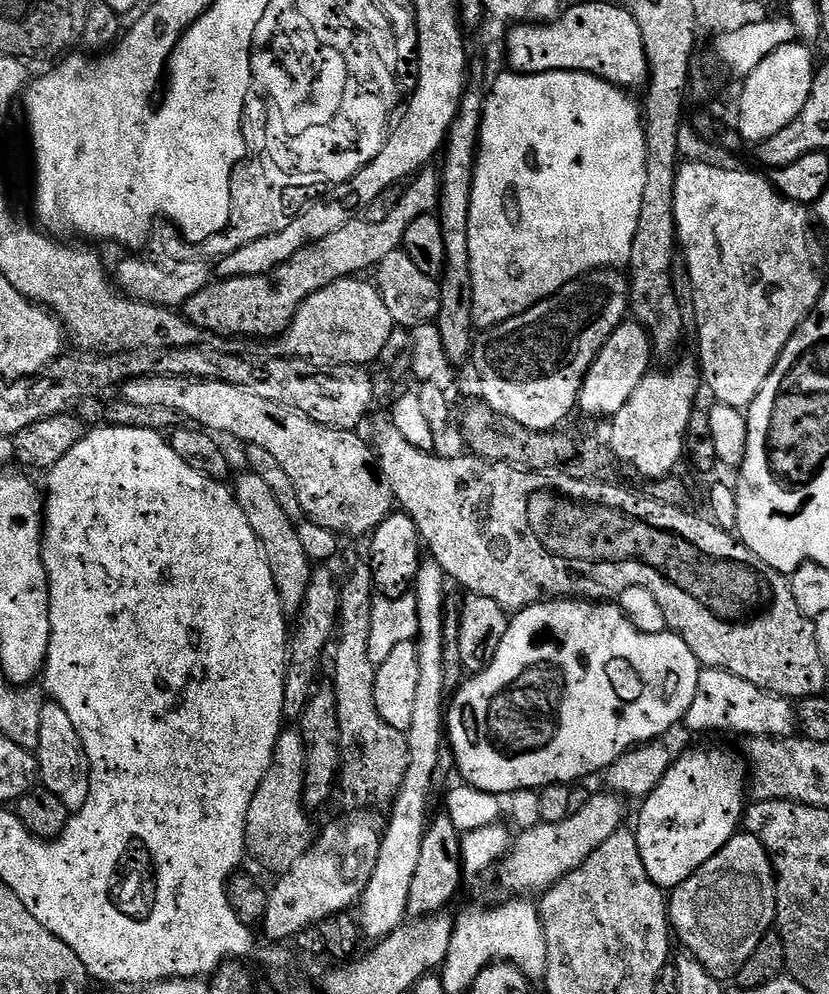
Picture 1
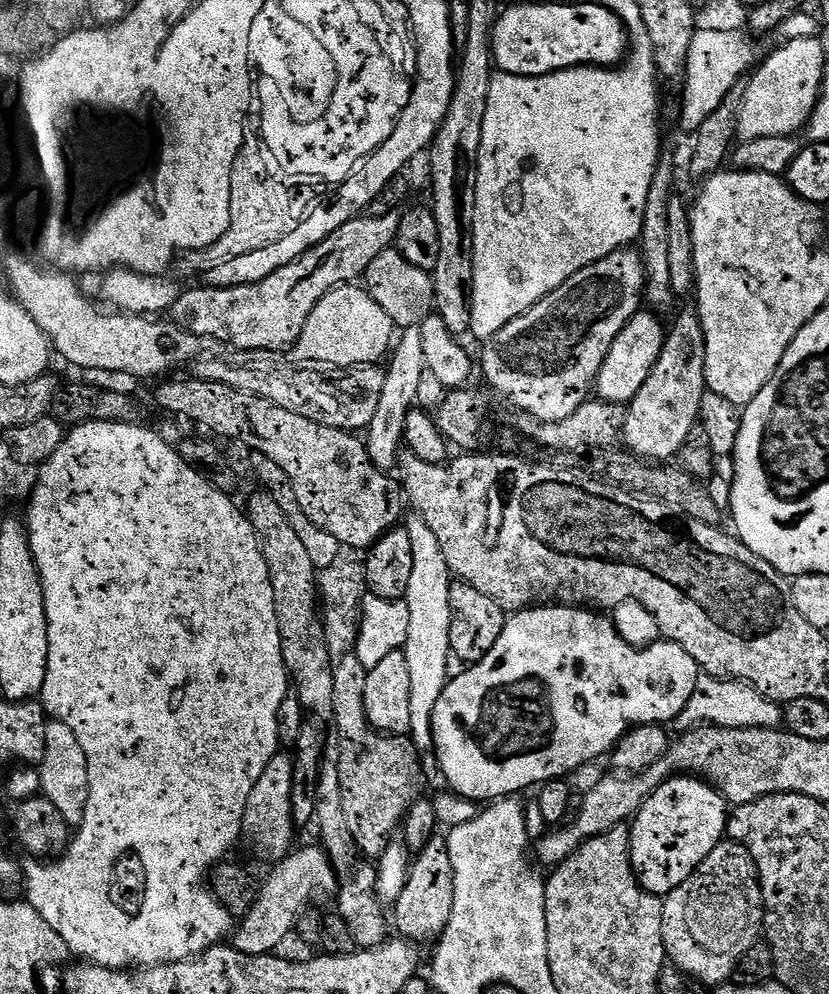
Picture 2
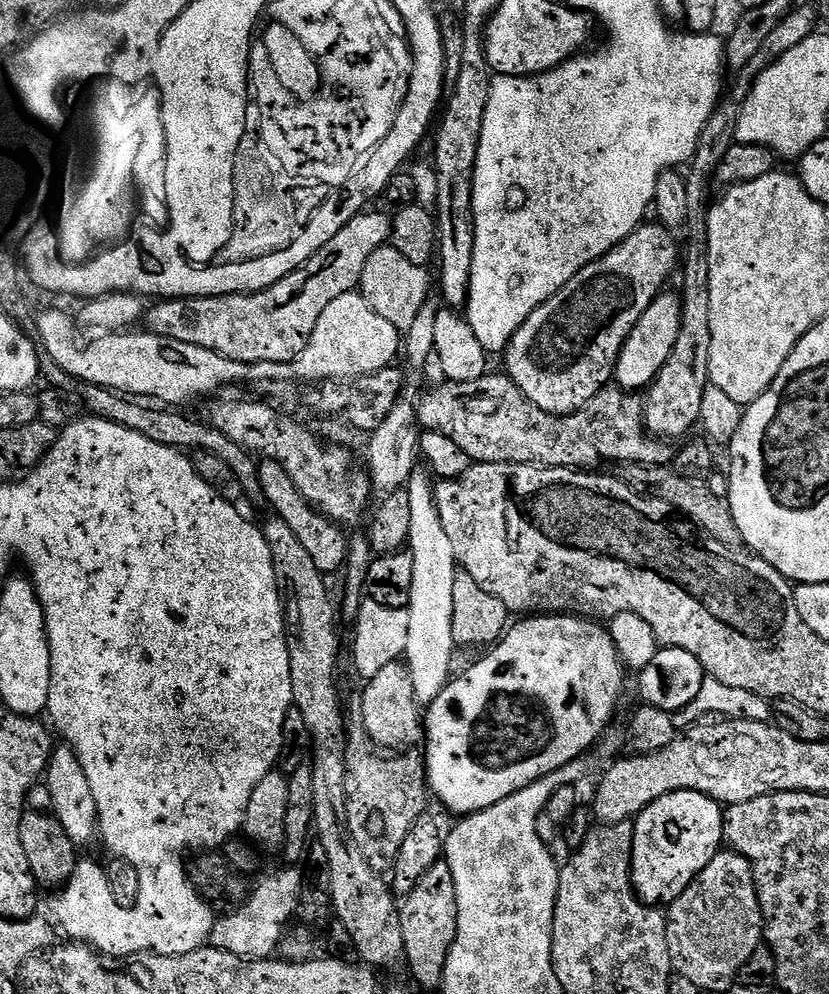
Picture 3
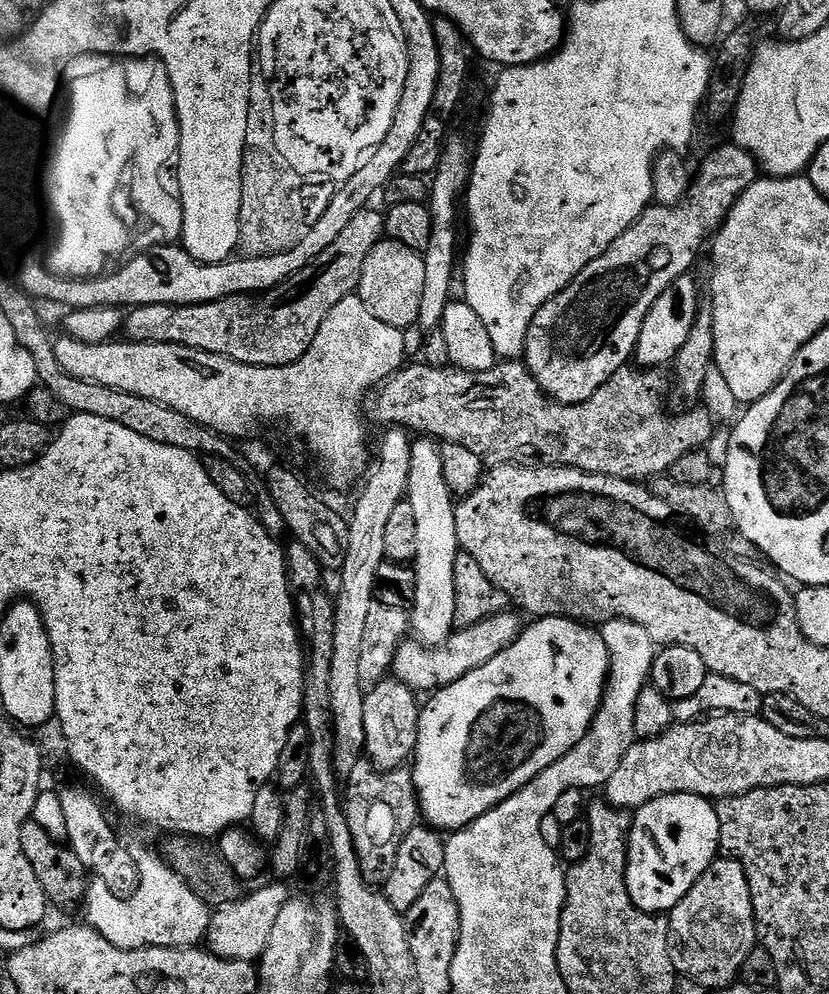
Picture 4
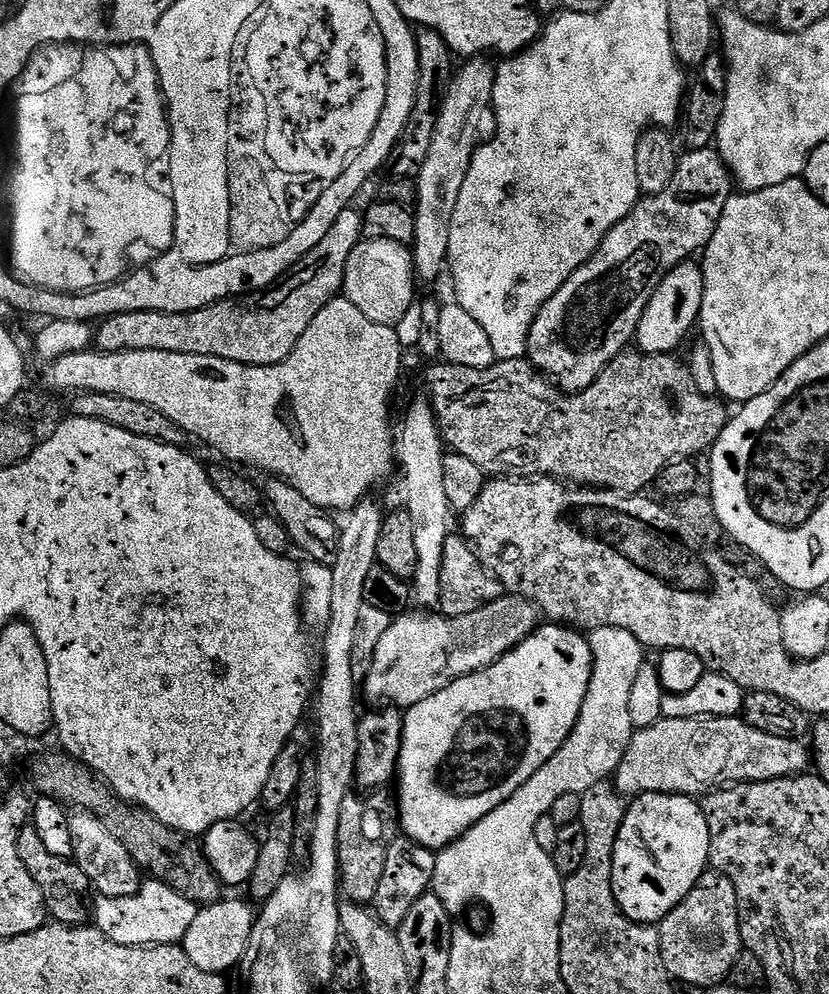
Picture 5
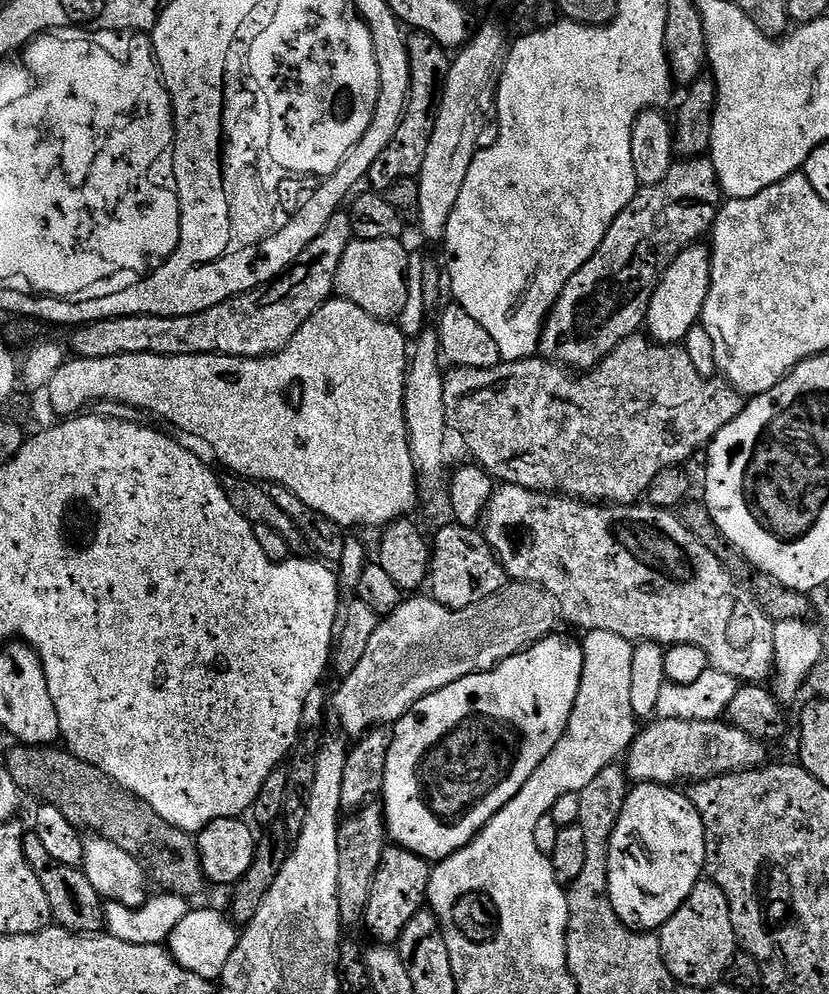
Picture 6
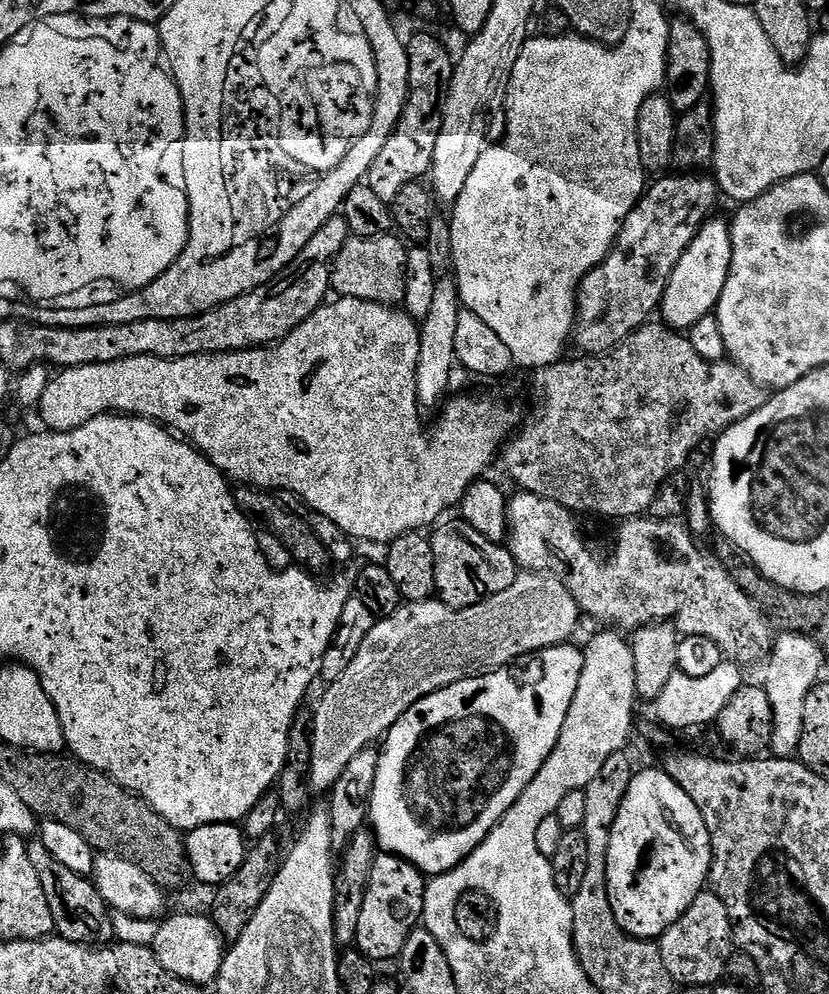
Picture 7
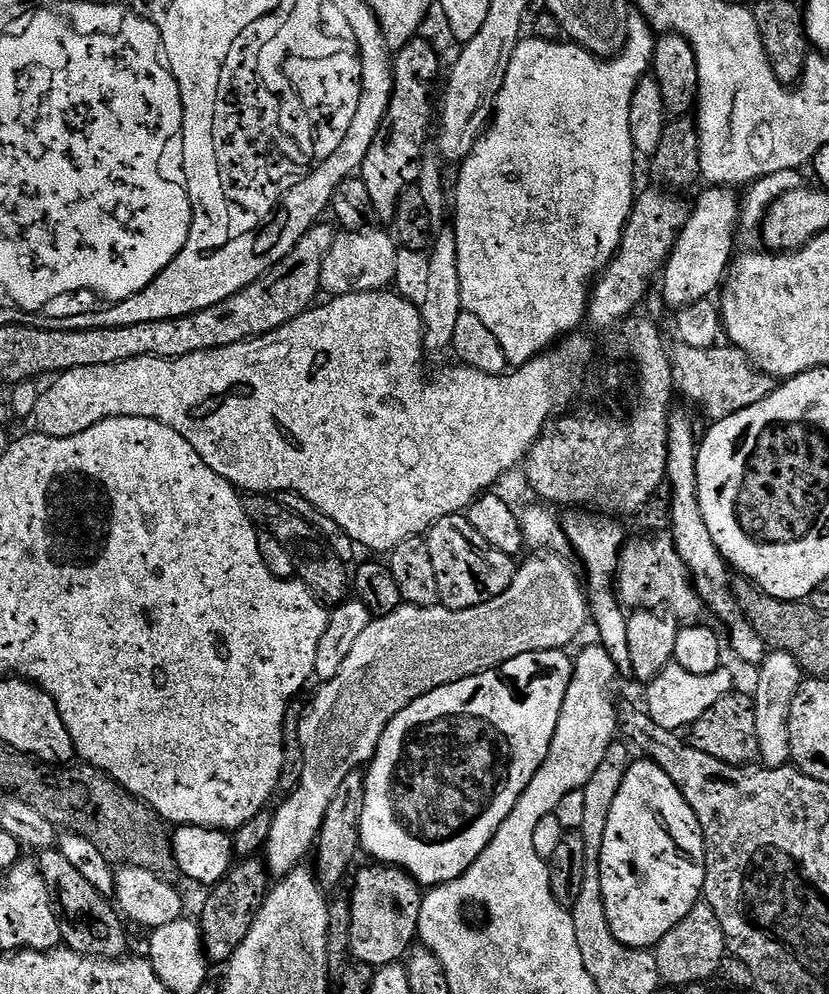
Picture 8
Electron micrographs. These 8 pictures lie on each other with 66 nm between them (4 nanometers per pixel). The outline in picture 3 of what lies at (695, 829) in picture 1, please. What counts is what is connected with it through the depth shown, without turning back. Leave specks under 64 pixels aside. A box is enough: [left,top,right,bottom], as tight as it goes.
[631,792,724,906]

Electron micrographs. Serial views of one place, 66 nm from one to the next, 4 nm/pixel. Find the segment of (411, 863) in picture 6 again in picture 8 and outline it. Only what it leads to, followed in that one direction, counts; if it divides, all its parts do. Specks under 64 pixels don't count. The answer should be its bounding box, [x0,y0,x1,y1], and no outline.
[350,864,423,970]

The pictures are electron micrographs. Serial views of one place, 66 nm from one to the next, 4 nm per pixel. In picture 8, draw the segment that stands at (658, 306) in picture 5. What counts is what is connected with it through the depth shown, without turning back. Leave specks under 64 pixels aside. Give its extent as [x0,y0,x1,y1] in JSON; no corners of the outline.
[662,186,741,310]

